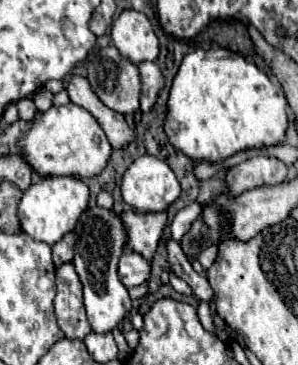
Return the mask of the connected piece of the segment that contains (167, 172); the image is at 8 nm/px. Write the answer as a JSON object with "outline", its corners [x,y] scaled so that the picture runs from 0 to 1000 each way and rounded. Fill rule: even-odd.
{"outline":[[[483,425],[423,463],[403,523],[409,545],[456,578],[550,578],[597,545],[604,501],[550,441]]]}

